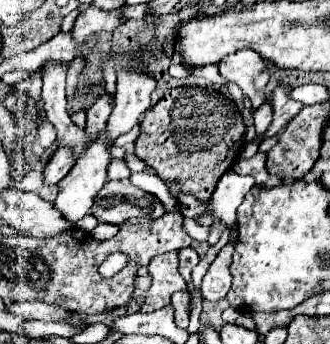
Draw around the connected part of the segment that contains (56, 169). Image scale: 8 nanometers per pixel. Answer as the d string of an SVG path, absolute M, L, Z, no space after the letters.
M59 147L59 149L55 149L55 153L49 157L47 165L43 167L43 181L49 185L55 185L69 173L71 167L73 167L71 151Z

